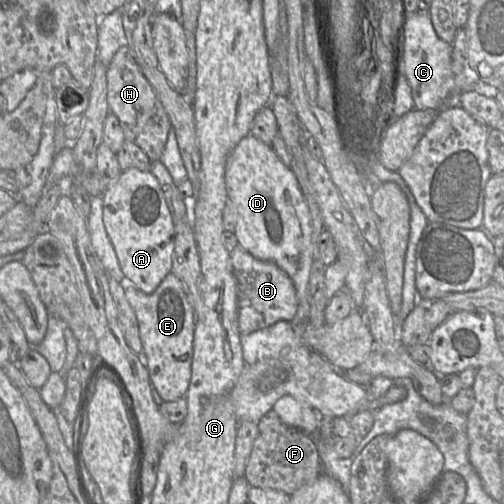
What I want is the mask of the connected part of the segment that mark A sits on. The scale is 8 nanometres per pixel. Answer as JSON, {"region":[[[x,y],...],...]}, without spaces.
{"region":[[[136,168],[122,171],[101,197],[103,223],[123,274],[140,291],[153,293],[172,270],[175,248],[173,216],[156,177]]]}

